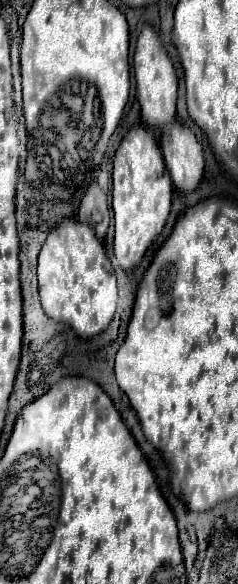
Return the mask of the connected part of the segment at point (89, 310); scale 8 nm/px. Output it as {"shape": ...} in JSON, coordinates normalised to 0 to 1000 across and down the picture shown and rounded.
{"shape":[[[269,373],[193,408],[160,438],[160,490],[185,534],[277,551],[345,579],[412,575],[454,562],[487,531],[487,469],[429,414],[387,390],[311,373]]]}

